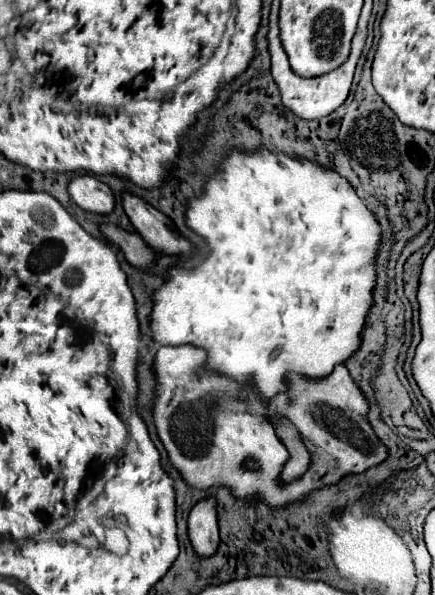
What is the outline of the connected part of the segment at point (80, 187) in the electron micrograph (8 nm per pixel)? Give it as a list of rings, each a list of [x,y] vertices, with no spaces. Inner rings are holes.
[[[77,176],[69,184],[71,200],[93,214],[109,214],[115,206],[115,196],[105,182],[99,182],[95,176]]]

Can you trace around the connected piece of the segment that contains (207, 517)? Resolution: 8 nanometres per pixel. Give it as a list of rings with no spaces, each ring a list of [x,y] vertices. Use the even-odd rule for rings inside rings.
[[[205,498],[197,502],[189,514],[189,538],[195,552],[203,558],[211,556],[219,546],[219,514],[217,500]]]

